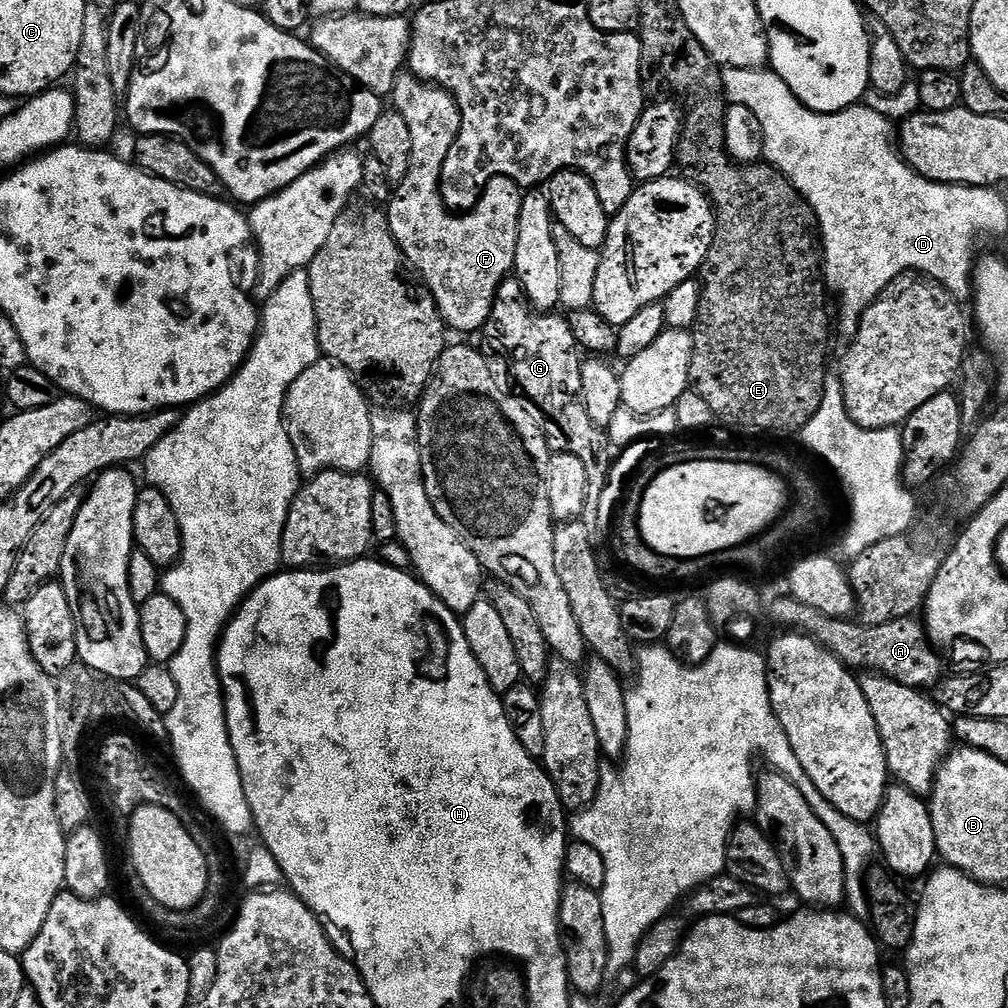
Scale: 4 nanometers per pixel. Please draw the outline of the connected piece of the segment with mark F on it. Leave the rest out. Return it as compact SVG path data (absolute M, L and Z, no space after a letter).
M402 74L392 88L390 103L395 112L406 118L406 126L410 126L412 147L410 170L403 182L395 185L386 205L388 225L394 234L394 242L398 242L400 253L410 265L411 271L416 271L424 279L421 281L435 299L445 325L451 331L454 329L464 334L479 333L489 320L502 281L509 279L516 267L522 189L512 180L497 178L487 184L472 211L463 214L449 212L444 206L443 196L440 195L440 175L442 162L446 162L446 154L450 154L450 146L454 146L460 133L460 107L456 104L455 95L435 83L419 80L411 74Z

